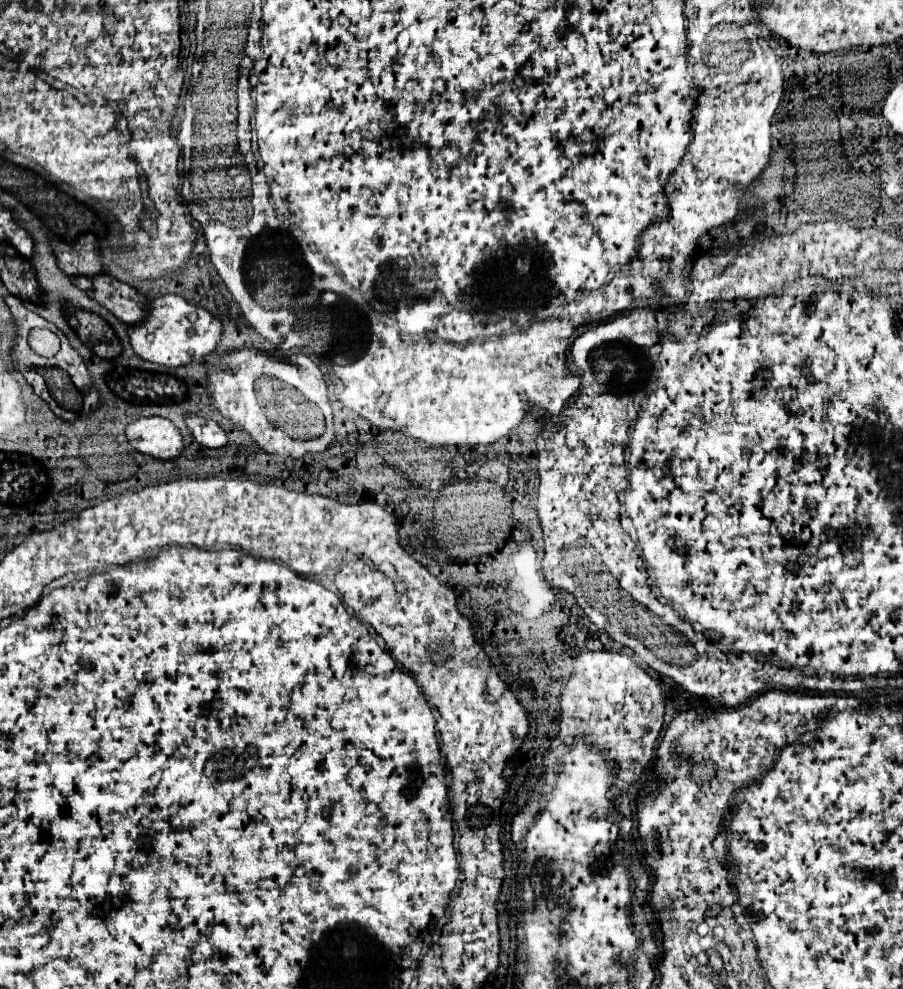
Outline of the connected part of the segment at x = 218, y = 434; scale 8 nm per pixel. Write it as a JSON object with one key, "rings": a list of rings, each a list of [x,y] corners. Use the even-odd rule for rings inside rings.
{"rings":[[[190,415],[190,417],[186,417],[186,425],[192,431],[194,439],[204,447],[222,449],[228,445],[228,433],[212,419]]]}

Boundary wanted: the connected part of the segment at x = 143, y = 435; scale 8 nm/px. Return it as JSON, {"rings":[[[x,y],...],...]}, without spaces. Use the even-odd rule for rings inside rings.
{"rings":[[[140,417],[126,427],[126,437],[136,451],[156,459],[176,459],[184,451],[184,437],[164,417]]]}

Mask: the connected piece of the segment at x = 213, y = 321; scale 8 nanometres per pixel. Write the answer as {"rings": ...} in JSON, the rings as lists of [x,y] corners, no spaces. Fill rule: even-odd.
{"rings":[[[162,295],[150,301],[148,315],[142,325],[128,329],[134,351],[152,363],[166,367],[180,367],[194,361],[202,361],[204,355],[210,355],[222,339],[222,319],[208,313],[204,307],[190,305],[180,295]]]}

